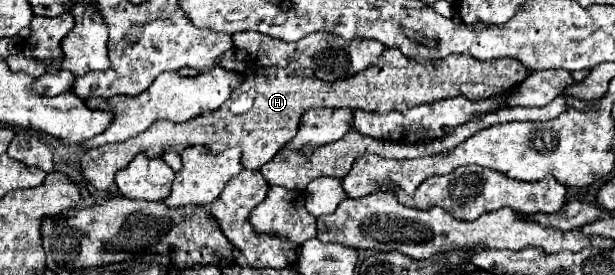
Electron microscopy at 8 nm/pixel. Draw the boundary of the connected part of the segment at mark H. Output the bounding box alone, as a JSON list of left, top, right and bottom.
[82,48,530,190]

